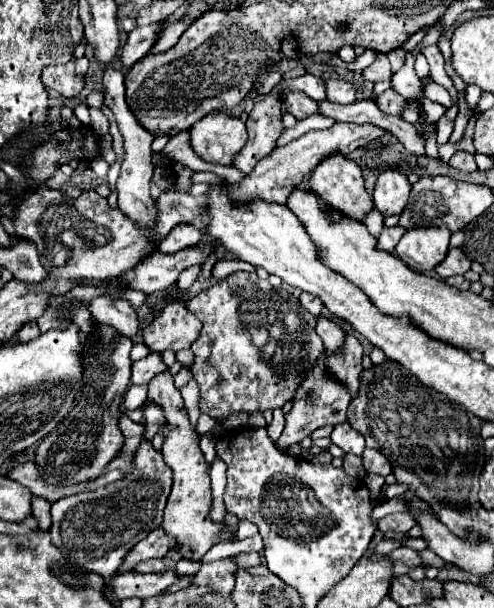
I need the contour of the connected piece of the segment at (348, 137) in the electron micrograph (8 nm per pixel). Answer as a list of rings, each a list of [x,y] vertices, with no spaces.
[[[335,123],[329,129],[323,131],[309,131],[303,137],[291,141],[285,147],[277,147],[277,151],[273,151],[271,155],[267,155],[265,159],[261,159],[255,169],[243,179],[243,183],[239,185],[229,185],[233,199],[245,203],[251,201],[255,197],[261,197],[265,201],[275,201],[275,203],[285,203],[287,195],[291,193],[291,189],[295,185],[299,185],[303,181],[305,175],[309,175],[323,159],[327,159],[333,153],[343,153],[349,155],[351,151],[355,151],[357,147],[367,145],[369,141],[375,141],[379,137],[387,135],[385,129],[373,125],[373,123]]]

